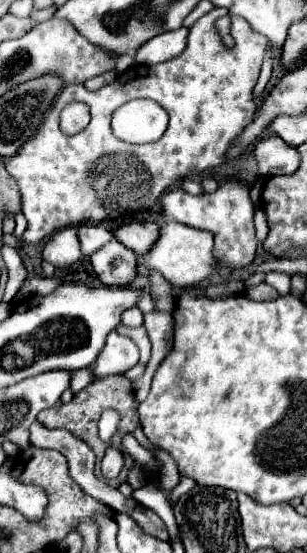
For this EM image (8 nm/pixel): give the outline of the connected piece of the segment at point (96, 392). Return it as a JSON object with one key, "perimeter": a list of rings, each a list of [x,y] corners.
{"perimeter":[[[109,375],[109,377],[101,377],[97,381],[93,381],[93,385],[85,387],[83,391],[79,391],[69,403],[59,403],[51,409],[45,409],[37,415],[37,421],[45,427],[59,427],[59,429],[69,429],[75,437],[83,439],[93,451],[95,451],[95,457],[97,457],[97,467],[95,467],[95,475],[105,481],[103,473],[101,473],[101,459],[105,455],[105,449],[107,445],[99,439],[97,435],[97,421],[101,417],[101,413],[105,409],[115,409],[119,411],[121,415],[121,423],[119,423],[119,431],[113,435],[113,447],[115,449],[121,449],[121,435],[123,433],[131,433],[137,425],[139,425],[139,417],[137,417],[137,411],[133,409],[135,407],[135,401],[133,401],[133,387],[131,387],[131,381],[125,379],[123,375]]]}

